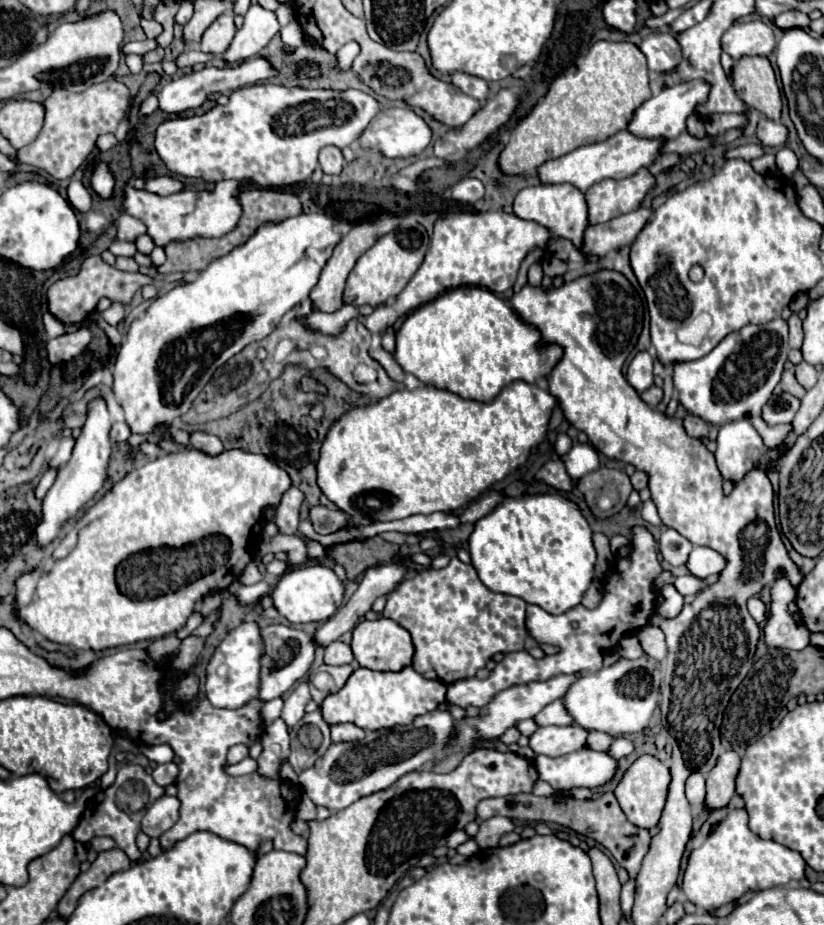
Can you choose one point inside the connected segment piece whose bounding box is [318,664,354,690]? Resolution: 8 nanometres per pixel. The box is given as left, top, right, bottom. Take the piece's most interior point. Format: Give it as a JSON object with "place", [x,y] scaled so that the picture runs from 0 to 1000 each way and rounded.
{"place":[411,729]}

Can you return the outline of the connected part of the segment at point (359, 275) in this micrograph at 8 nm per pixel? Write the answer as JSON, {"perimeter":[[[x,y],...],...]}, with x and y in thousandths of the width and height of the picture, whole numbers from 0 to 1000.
{"perimeter":[[[505,242],[500,246],[483,246],[466,253],[461,259],[456,259],[456,264],[447,272],[442,272],[442,277],[437,277],[437,281],[432,281],[432,288],[427,290],[420,303],[416,329],[430,331],[447,329],[456,333],[466,329],[471,322],[483,320],[510,290],[517,268],[519,268],[519,253],[512,242]]]}

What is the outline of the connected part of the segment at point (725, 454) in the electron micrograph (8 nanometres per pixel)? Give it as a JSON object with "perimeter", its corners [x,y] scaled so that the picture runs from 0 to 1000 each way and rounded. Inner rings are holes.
{"perimeter":[[[908,452],[883,456],[871,467],[869,502],[879,519],[898,521],[910,508],[920,506],[930,482]]]}

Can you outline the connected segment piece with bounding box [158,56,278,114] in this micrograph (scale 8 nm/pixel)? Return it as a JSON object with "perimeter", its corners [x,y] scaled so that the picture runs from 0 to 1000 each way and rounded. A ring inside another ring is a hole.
{"perimeter":[[[311,61],[311,63],[303,63],[303,65],[296,65],[286,71],[272,71],[272,74],[262,74],[262,71],[250,71],[245,76],[238,76],[238,78],[231,78],[231,80],[223,80],[209,89],[204,89],[194,99],[192,99],[192,108],[194,108],[194,119],[209,123],[209,121],[223,121],[223,119],[231,119],[231,117],[240,117],[248,112],[248,108],[255,104],[255,102],[272,102],[272,99],[282,99],[286,95],[294,95],[294,93],[303,93],[303,91],[311,91],[316,86],[325,86],[325,84],[333,84],[337,82],[337,76],[328,69],[325,63],[320,61]]]}

